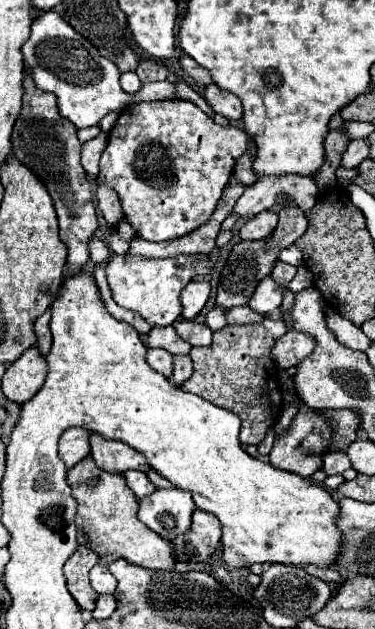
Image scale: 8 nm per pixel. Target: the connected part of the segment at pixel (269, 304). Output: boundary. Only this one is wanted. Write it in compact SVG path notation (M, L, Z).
M268 276L258 284L246 306L258 314L270 316L274 310L280 308L280 302L282 302L282 288Z

